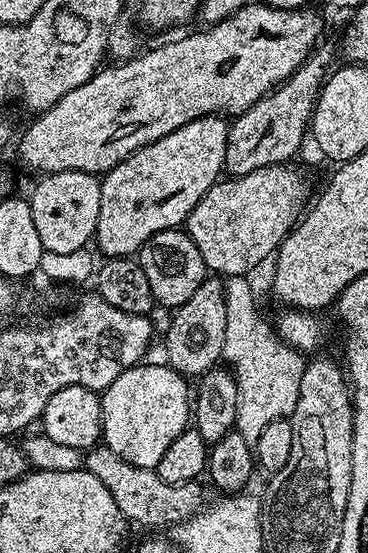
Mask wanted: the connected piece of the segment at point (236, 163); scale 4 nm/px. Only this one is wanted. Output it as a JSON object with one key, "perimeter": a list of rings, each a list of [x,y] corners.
{"perimeter":[[[324,45],[318,46],[303,61],[303,65],[295,69],[291,78],[280,83],[274,91],[268,91],[262,99],[255,101],[255,105],[251,105],[251,109],[229,123],[224,170],[230,176],[246,175],[260,167],[289,163],[292,160],[291,157],[300,149],[301,142],[307,139],[313,104],[317,102],[323,80],[334,66],[333,55],[335,59],[334,48],[332,51]]]}

